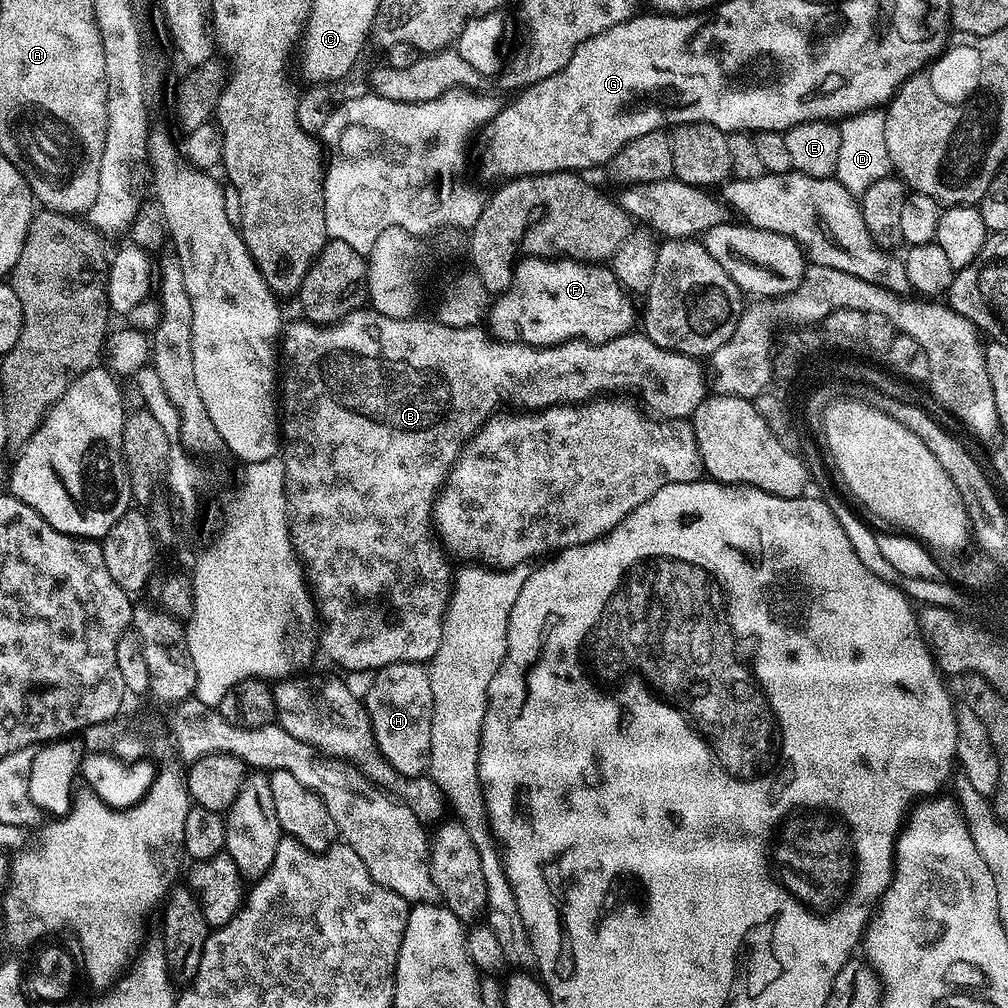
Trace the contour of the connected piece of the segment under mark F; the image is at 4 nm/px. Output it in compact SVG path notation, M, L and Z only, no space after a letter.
M532 254L515 265L512 285L491 301L486 313L486 328L495 339L519 342L531 348L549 348L565 344L568 340L586 340L590 344L605 344L619 336L627 336L638 324L638 308L632 305L633 297L611 270L600 262L588 263L571 258L543 260Z

